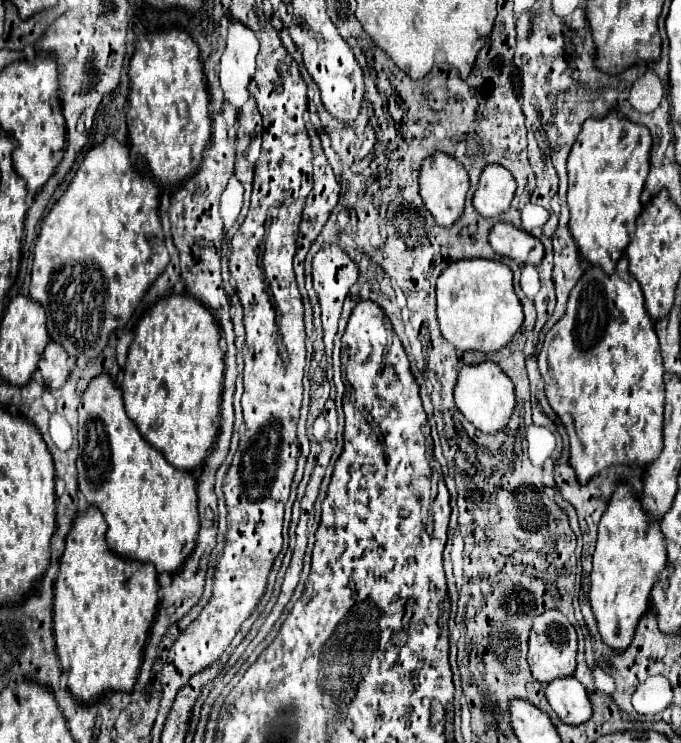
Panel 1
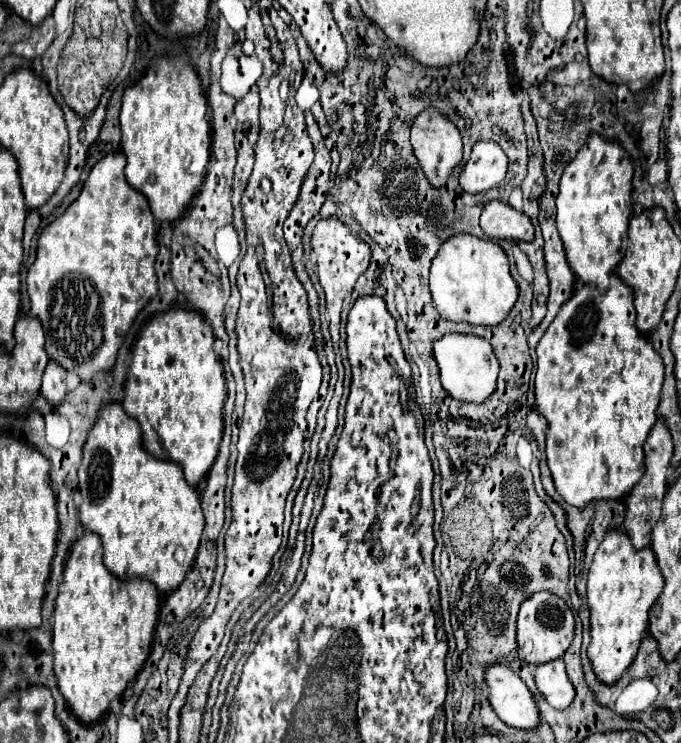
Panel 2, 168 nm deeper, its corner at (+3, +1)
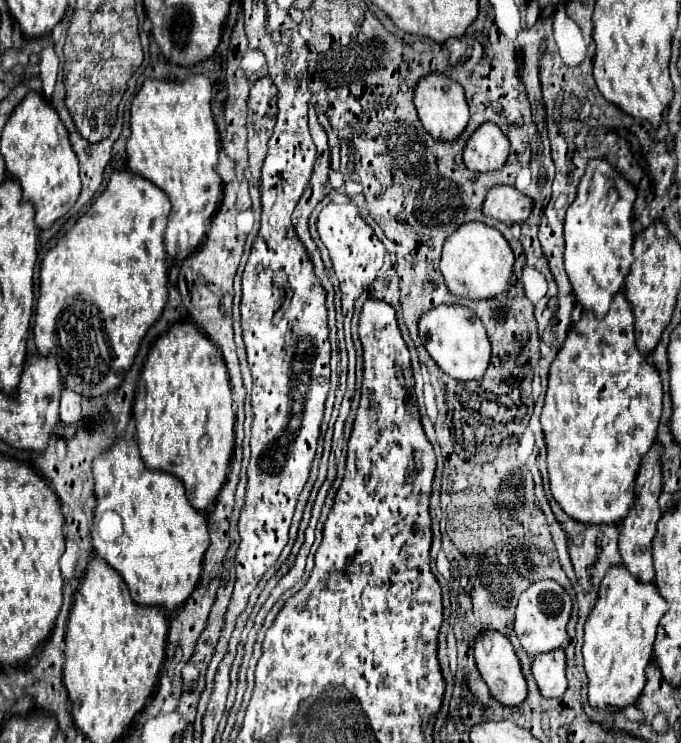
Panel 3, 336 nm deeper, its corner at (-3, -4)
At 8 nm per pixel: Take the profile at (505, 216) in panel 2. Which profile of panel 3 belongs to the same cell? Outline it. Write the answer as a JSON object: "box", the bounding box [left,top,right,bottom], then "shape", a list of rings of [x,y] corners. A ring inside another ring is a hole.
{"box":[484,186,534,226],"shape":[[[494,186],[486,194],[484,216],[512,226],[512,224],[526,222],[530,218],[532,208],[534,208],[532,200],[524,194],[520,194],[516,188]]]}

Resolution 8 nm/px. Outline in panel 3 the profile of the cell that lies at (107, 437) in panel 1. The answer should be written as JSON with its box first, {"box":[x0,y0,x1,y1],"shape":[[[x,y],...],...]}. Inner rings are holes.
{"box":[92,438,210,612],"shape":[[[116,438],[110,448],[94,458],[92,474],[96,494],[94,552],[122,576],[136,604],[158,604],[168,612],[178,610],[194,592],[202,572],[202,558],[210,546],[206,514],[190,504],[184,484],[176,476],[144,466],[134,438]],[[108,510],[116,512],[124,522],[124,532],[114,542],[100,540],[96,532],[98,520]]]}

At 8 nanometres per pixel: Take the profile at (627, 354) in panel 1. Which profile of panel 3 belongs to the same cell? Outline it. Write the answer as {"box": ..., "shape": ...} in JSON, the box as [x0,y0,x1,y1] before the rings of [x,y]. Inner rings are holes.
{"box":[542,290,662,524],"shape":[[[620,290],[606,316],[598,320],[584,312],[578,324],[570,326],[566,340],[554,358],[548,374],[548,392],[542,410],[542,430],[548,446],[550,490],[560,508],[584,524],[618,524],[634,504],[634,476],[642,456],[656,442],[656,428],[662,414],[660,372],[638,352],[634,338],[634,316],[624,290]]]}

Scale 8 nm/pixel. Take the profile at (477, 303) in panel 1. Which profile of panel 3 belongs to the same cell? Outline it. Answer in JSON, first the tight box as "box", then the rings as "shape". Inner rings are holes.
{"box":[440,222,514,300],"shape":[[[468,222],[462,224],[446,242],[440,260],[440,272],[444,276],[444,284],[454,298],[470,298],[470,300],[490,300],[508,292],[510,278],[514,270],[514,254],[504,236],[486,224]]]}

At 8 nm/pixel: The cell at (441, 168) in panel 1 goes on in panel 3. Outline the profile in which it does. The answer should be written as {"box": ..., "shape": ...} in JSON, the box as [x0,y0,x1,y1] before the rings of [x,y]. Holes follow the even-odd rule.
{"box":[414,74,470,144],"shape":[[[428,74],[426,78],[422,78],[418,82],[418,86],[416,86],[414,104],[416,104],[418,118],[420,118],[422,126],[424,126],[424,130],[434,140],[442,140],[442,142],[454,144],[454,140],[458,140],[458,136],[464,132],[464,128],[466,128],[466,124],[470,120],[462,86],[456,84],[456,82],[452,82],[444,74]]]}

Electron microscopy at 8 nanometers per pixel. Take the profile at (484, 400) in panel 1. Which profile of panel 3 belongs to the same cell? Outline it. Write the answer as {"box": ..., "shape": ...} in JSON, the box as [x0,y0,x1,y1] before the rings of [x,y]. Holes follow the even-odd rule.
{"box":[420,306,492,382],"shape":[[[440,306],[436,310],[430,310],[420,318],[420,340],[432,360],[440,366],[442,372],[452,376],[454,380],[470,382],[480,380],[492,362],[490,354],[490,340],[486,336],[486,330],[482,322],[466,308],[460,306]]]}

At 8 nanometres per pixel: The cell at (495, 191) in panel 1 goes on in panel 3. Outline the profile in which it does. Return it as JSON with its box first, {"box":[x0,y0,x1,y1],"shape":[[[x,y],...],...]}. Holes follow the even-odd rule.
{"box":[464,122,508,174],"shape":[[[492,122],[482,124],[466,144],[464,164],[476,174],[500,172],[508,160],[508,138]]]}

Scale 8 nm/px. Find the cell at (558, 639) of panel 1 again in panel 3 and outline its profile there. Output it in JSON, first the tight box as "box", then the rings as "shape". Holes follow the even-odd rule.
{"box":[514,580,572,658],"shape":[[[554,580],[534,582],[526,592],[522,592],[518,606],[516,606],[514,630],[518,634],[518,640],[524,648],[524,652],[534,658],[542,652],[562,648],[568,640],[566,626],[568,626],[570,614],[572,614],[572,600],[560,584],[556,584]]]}

